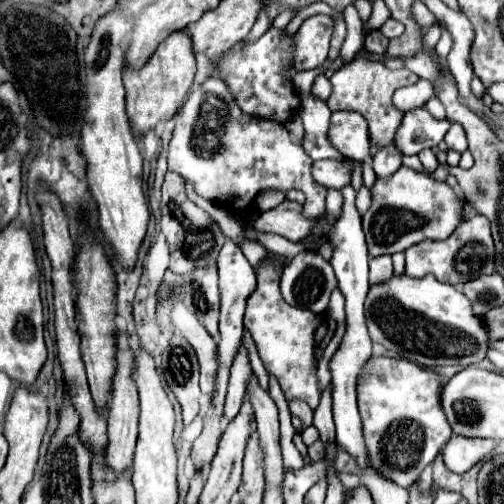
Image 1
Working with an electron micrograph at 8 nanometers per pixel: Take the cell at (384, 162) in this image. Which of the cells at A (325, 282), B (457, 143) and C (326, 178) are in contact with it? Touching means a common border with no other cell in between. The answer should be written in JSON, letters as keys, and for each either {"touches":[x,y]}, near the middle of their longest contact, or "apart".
{"A":"apart","B":"apart","C":"apart"}

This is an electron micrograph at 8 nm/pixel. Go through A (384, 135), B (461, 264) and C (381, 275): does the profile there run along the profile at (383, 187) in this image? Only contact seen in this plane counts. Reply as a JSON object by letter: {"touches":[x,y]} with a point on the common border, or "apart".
{"A":"apart","B":{"touches":[436,239]},"C":{"touches":[379,256]}}

